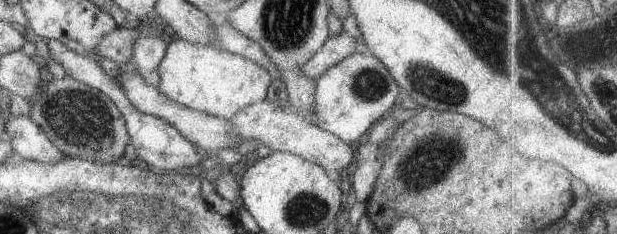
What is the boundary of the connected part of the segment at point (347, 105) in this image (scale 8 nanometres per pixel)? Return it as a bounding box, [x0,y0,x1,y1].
[309,52,399,145]

